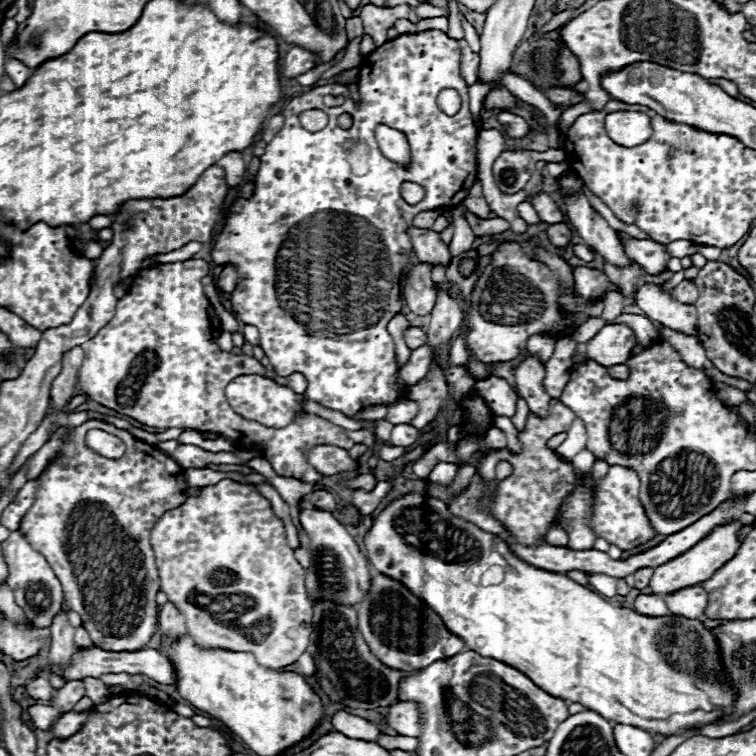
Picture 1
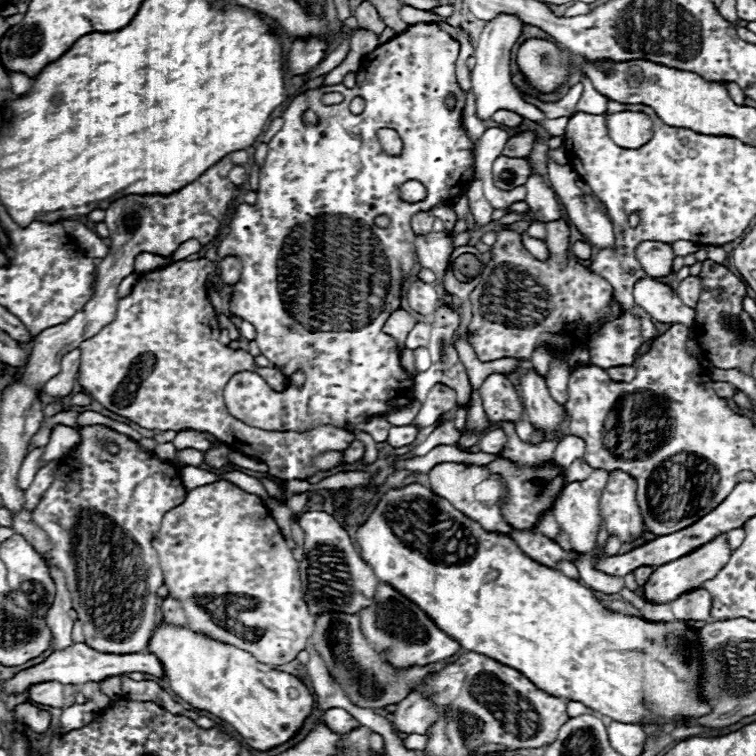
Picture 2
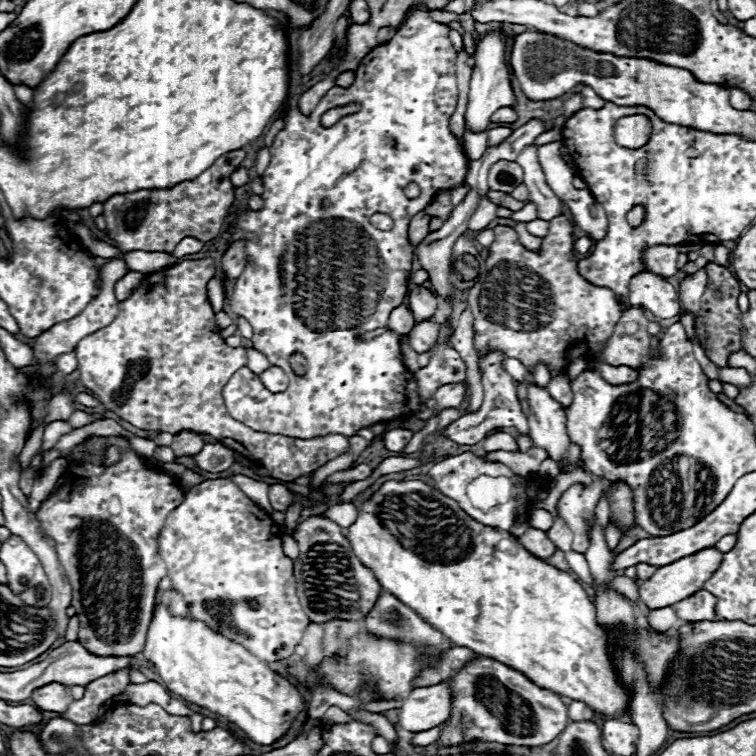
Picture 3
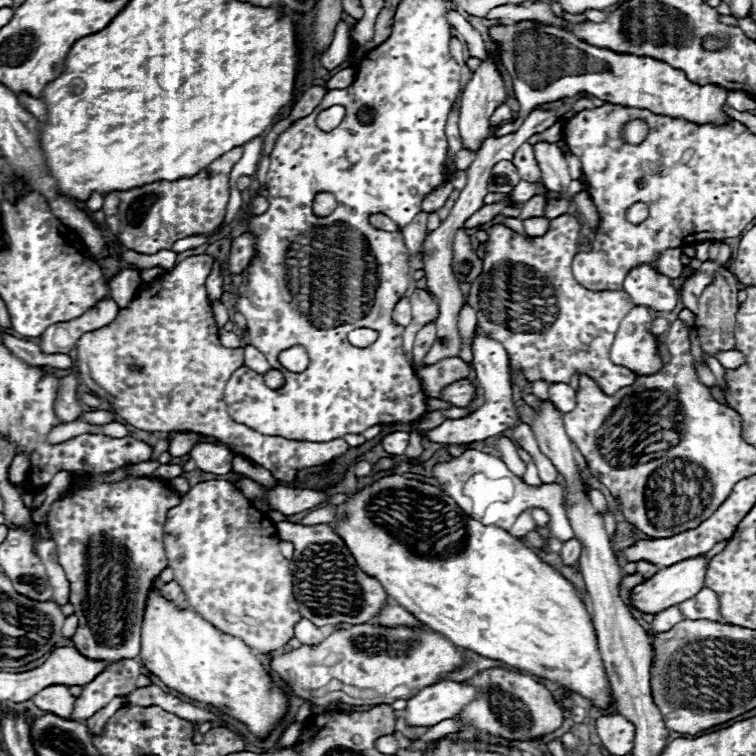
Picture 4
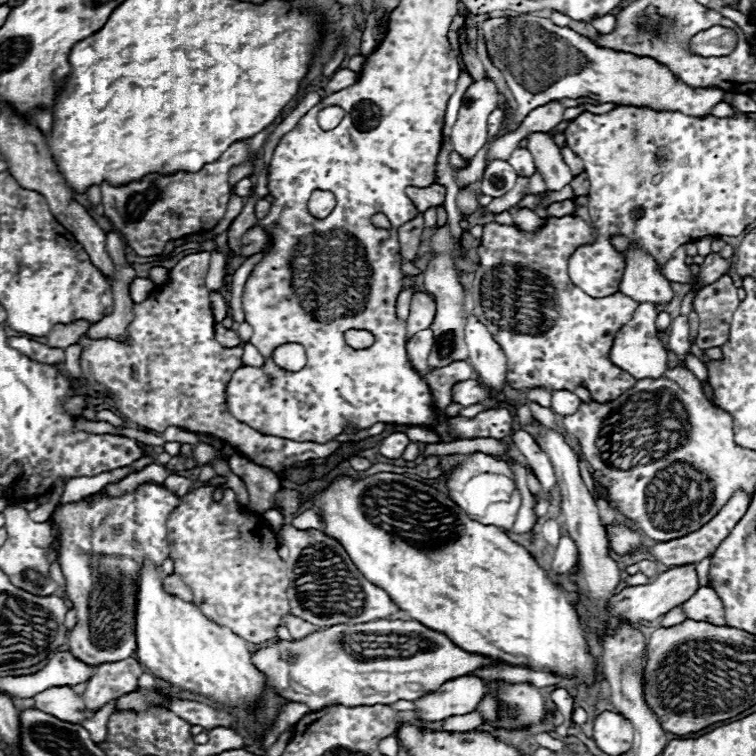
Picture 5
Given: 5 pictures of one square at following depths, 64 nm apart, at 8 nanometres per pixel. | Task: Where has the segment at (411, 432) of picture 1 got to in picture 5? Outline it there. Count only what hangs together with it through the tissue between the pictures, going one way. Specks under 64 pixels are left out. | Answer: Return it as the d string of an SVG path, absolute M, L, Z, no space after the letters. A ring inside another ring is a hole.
M394 432L394 434L390 434L390 436L386 436L386 438L382 440L380 454L382 454L384 458L400 458L402 452L406 450L408 442L410 442L410 440L408 440L408 436L406 436L404 432Z

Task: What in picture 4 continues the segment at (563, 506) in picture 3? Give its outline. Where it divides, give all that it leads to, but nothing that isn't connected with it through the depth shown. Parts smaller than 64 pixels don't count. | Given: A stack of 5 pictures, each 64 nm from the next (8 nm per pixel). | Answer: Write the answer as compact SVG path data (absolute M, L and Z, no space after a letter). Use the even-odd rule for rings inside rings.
M572 538L570 542L566 542L564 544L564 548L562 548L562 562L564 564L574 564L578 558L580 558L580 552L582 552L582 544L580 544L580 540L578 538Z

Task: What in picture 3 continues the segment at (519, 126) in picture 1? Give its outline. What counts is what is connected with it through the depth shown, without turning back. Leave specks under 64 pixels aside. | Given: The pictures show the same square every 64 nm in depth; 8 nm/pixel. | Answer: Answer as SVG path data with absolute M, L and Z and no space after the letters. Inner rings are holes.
M500 108L498 112L494 112L494 116L490 120L498 122L498 124L512 124L512 122L516 122L516 118L518 118L516 110L512 110L512 108Z

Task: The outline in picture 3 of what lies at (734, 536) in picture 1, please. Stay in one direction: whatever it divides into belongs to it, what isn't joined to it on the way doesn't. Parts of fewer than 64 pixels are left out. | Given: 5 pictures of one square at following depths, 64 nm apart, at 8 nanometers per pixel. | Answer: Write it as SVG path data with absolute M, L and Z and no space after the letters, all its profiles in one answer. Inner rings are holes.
M710 546L710 548L704 548L702 552L696 552L692 556L684 556L682 560L676 560L672 564L660 566L654 572L652 578L648 578L648 580L644 580L644 582L638 584L638 596L652 610L654 608L672 606L678 600L682 600L686 596L692 596L694 592L702 590L704 582L718 570L718 564L722 564L722 558L724 558L724 554L716 546Z

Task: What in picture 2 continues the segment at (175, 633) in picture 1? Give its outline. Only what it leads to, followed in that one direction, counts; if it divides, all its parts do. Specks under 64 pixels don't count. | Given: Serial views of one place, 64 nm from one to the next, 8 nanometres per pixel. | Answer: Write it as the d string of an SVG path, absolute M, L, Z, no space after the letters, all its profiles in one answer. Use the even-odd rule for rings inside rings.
M166 598L160 606L160 612L162 612L162 620L170 622L170 624L176 624L176 626L184 626L186 622L186 616L184 616L184 610L182 610L182 604L178 600L172 600L172 598Z

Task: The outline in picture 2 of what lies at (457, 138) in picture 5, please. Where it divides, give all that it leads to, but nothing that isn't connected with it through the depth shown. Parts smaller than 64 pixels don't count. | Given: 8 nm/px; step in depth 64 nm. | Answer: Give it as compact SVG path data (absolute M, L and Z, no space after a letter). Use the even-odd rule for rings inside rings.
M498 14L494 20L488 20L484 24L484 30L478 38L478 46L474 52L476 66L472 70L472 90L476 92L476 112L480 118L490 118L496 110L512 110L512 112L518 112L520 116L536 122L538 126L542 126L550 136L564 136L566 124L568 124L566 116L548 120L536 106L524 102L520 98L520 94L516 92L516 88L512 86L512 80L510 80L512 46L518 42L518 38L522 34L522 26L524 26L524 22L512 14Z

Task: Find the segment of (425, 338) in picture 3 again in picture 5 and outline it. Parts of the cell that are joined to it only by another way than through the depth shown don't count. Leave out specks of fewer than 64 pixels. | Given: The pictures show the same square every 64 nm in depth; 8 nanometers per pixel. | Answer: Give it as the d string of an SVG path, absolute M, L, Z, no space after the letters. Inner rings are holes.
M430 328L422 330L422 332L416 332L412 336L412 340L408 342L408 356L410 356L410 364L414 364L414 370L418 370L420 374L422 372L428 372L428 364L426 364L426 358L430 354L430 348L434 344L434 332Z

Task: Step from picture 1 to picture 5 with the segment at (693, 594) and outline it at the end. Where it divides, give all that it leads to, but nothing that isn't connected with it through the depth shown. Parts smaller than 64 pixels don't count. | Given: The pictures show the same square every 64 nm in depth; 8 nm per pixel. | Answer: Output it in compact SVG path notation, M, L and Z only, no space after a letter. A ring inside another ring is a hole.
M710 586L698 588L698 592L680 606L682 606L686 618L690 618L690 620L704 620L704 622L710 622L716 626L726 624L722 600Z

